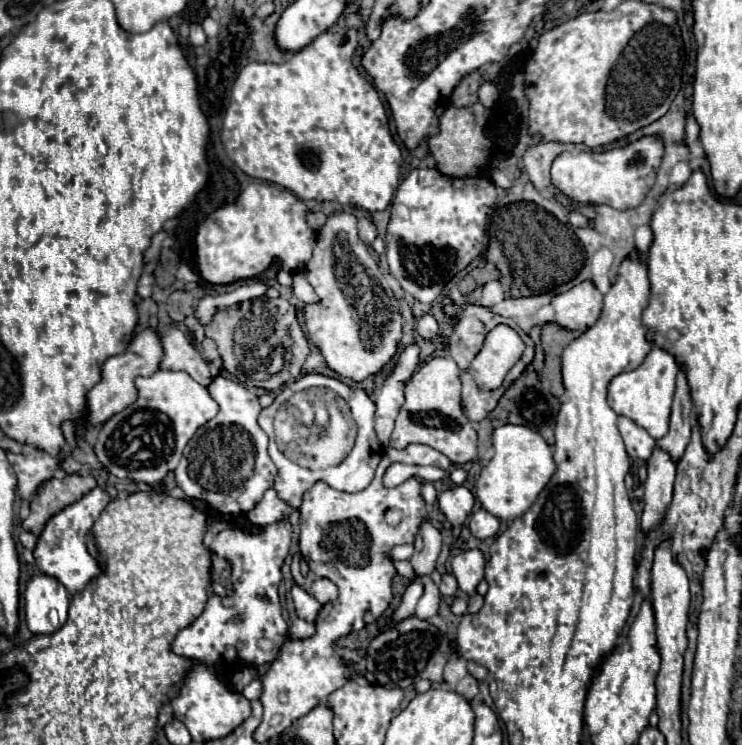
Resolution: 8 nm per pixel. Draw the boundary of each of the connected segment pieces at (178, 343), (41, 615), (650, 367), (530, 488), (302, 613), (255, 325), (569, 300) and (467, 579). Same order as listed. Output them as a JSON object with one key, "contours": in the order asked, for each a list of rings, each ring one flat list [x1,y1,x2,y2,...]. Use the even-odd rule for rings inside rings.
{"contours":[[[170,325,164,333,160,333,160,343,164,349,160,369,168,371,184,371,200,385,208,387,212,381,208,363,204,361,198,347,192,345,192,339,176,325]],[[32,575,24,593,26,625,34,635,54,633,66,621,70,595,66,587,50,575]],[[652,347,644,363,630,371,630,373,620,373,616,375,610,385,608,385,608,403,610,407,640,427,644,427,654,439,662,439,668,431,668,421,670,421,670,407,672,407,672,397,674,397,674,381,678,373,678,363,674,355,660,347]],[[502,425,494,429,492,447,494,457,482,469,476,481,476,497,486,511,498,515,498,519,510,521,526,513,530,503,534,503,556,471,556,463,552,459,550,445,542,439,542,435,522,425]],[[296,583,292,585,292,599,294,599,294,609,296,609,296,615,304,621,310,621,314,623,318,613,320,613,320,603,310,595,306,593,304,589,300,589]],[[282,297,252,299,252,301,238,303,234,307,222,309,212,317,210,325,206,325,206,335,210,339,214,339,214,343,218,345,218,353,222,357,224,369,232,377,236,377,244,385,260,387,260,389,266,389,266,391,282,389,286,383,290,383,290,379,292,381,298,379,302,363,308,357,308,339,306,339,304,329,298,323,296,309],[278,343,282,343,286,347,284,371,280,371,274,377,270,377,270,375,264,377,262,375,262,363,264,363,262,351,270,353],[254,371,256,371,256,377,250,377]],[[582,281,566,293,552,297,552,307,556,309,556,323,566,329,586,331,592,327,602,311,602,293,592,281]],[[470,549,464,553,458,553,452,559,452,573,458,581,460,591,474,593,478,583,484,579,484,555,480,549]]]}

